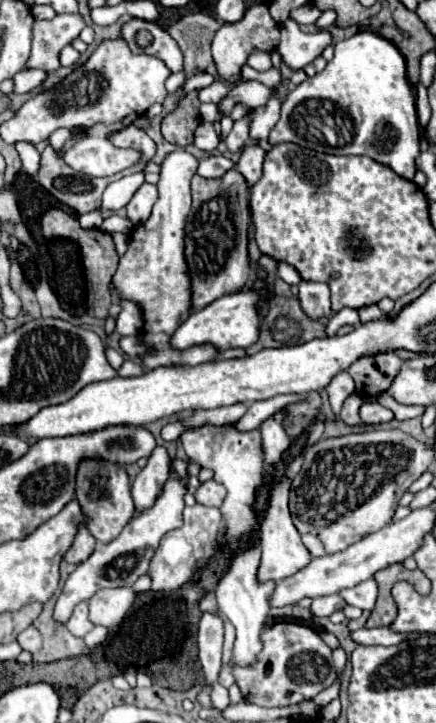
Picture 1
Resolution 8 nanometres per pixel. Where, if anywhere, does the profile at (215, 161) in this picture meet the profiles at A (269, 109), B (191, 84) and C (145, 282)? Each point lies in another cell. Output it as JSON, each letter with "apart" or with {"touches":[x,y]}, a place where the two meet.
{"A":"apart","B":"apart","C":{"touches":[197,166]}}

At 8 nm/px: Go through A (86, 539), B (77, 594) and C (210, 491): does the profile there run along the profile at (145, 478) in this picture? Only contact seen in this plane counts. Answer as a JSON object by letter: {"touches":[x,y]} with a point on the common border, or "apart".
{"A":"apart","B":{"touches":[156,496]},"C":"apart"}

